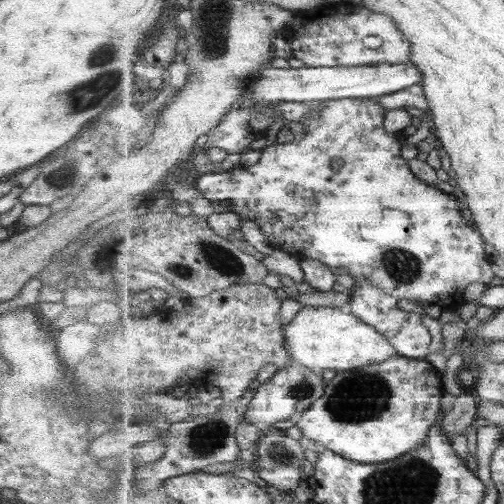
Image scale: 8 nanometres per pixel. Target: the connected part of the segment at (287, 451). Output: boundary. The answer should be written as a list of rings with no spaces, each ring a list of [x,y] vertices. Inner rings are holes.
[[[273,429],[257,443],[254,449],[260,482],[271,490],[295,490],[302,484],[301,464],[305,460],[305,450],[297,440],[285,436],[281,429]]]

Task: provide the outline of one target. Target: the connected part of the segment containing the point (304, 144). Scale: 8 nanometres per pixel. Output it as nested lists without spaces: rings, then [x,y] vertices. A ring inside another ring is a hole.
[[[344,98],[339,100],[325,101],[319,105],[319,109],[309,111],[305,115],[305,133],[297,135],[292,141],[285,143],[272,143],[262,149],[260,159],[250,167],[236,166],[223,173],[213,171],[195,178],[194,183],[201,190],[203,195],[211,202],[219,204],[221,200],[229,200],[229,210],[237,213],[241,220],[243,218],[257,220],[261,230],[269,237],[271,244],[276,249],[290,252],[294,255],[305,256],[319,260],[330,267],[347,268],[349,274],[355,279],[355,287],[351,289],[351,299],[349,300],[351,313],[362,319],[363,322],[374,326],[381,334],[390,339],[391,344],[397,348],[401,356],[409,358],[428,358],[429,346],[431,346],[431,330],[418,320],[418,313],[422,313],[419,306],[422,304],[436,304],[446,310],[455,308],[468,300],[467,286],[473,282],[479,282],[487,286],[494,280],[493,264],[485,250],[486,239],[481,234],[479,227],[473,225],[471,221],[463,218],[461,205],[464,204],[463,197],[458,193],[447,193],[437,188],[437,185],[425,184],[419,180],[411,168],[408,160],[401,156],[402,142],[399,135],[389,133],[386,129],[387,109],[377,101],[377,99]],[[343,160],[340,168],[335,168],[333,162]]]

